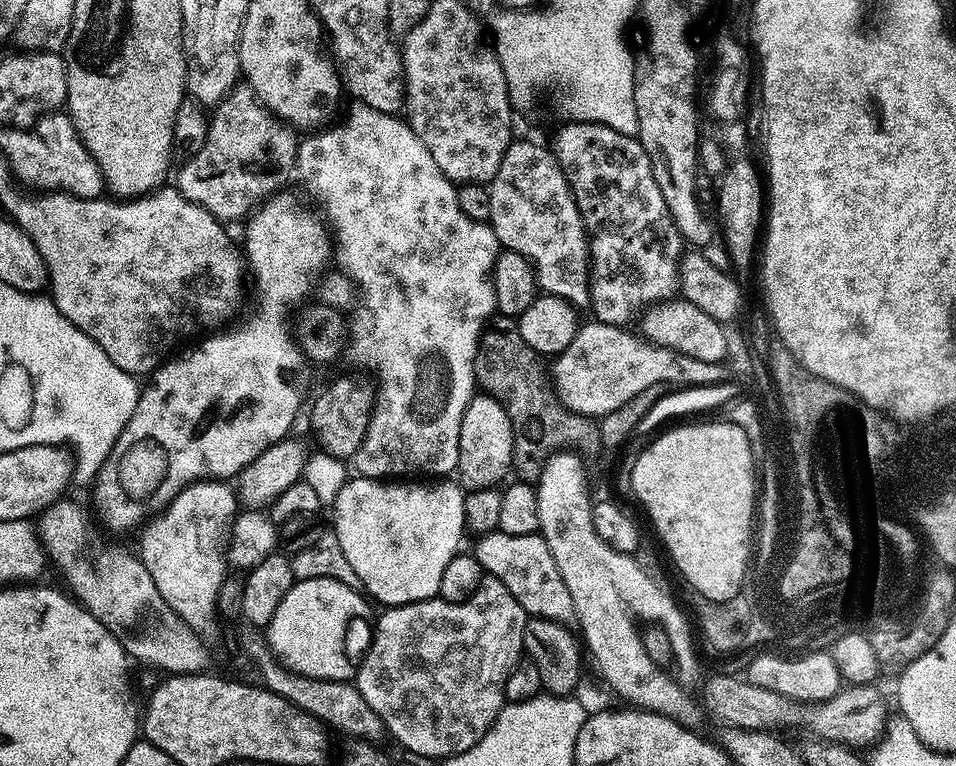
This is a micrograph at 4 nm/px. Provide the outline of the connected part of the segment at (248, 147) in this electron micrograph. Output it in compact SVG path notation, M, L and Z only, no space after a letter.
M247 82L228 89L224 99L213 108L216 109L211 109L202 150L183 161L174 184L180 195L202 206L217 220L243 221L253 209L279 193L288 175L293 175L298 136L260 103Z

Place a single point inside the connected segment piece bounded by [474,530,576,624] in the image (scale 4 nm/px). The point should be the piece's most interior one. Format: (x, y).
(523, 564)

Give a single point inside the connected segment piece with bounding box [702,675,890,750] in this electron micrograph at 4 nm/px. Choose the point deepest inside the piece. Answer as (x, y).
(855, 716)

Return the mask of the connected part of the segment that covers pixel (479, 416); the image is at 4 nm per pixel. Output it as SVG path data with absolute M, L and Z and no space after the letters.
M473 395L472 401L462 414L462 430L458 438L456 472L459 483L468 490L496 488L503 485L504 475L512 468L513 450L514 434L506 410L493 396Z

